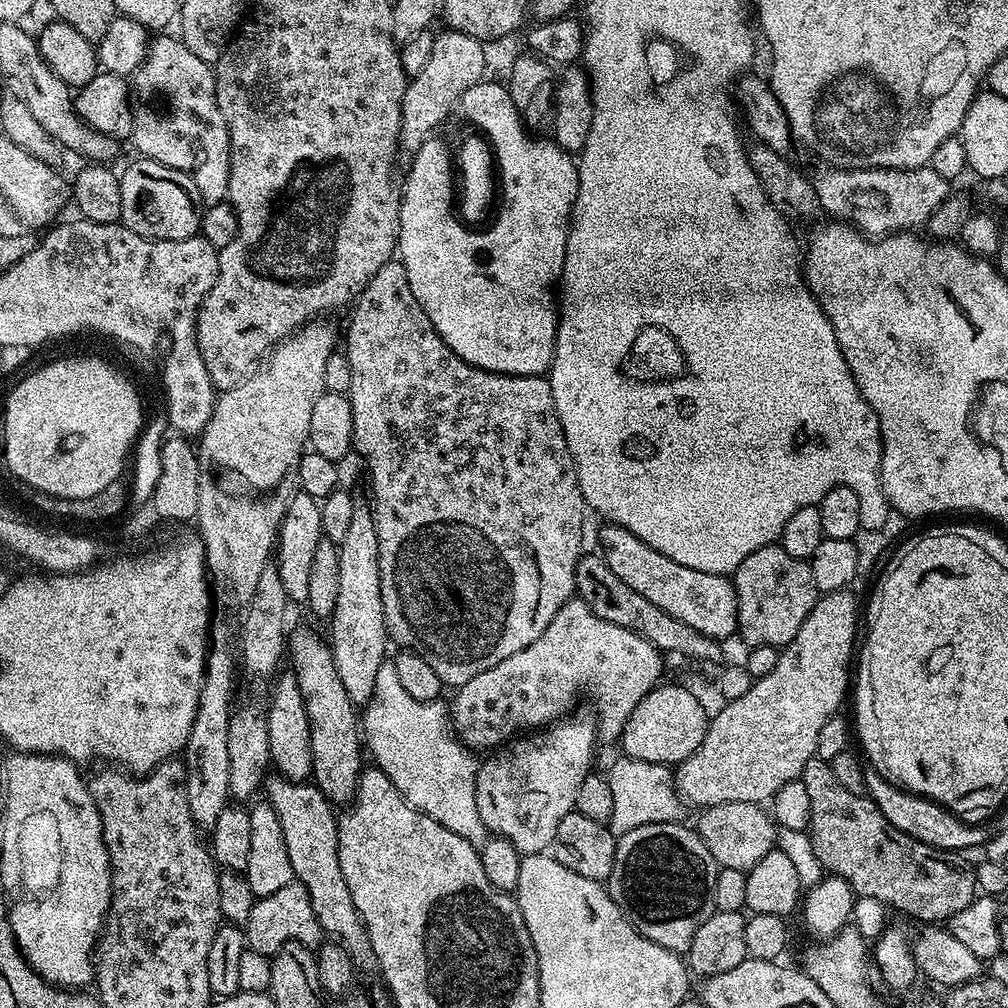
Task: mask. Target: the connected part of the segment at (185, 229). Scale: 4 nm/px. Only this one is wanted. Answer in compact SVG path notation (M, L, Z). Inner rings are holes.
M135 158L119 173L122 214L120 220L125 228L142 234L145 240L181 240L200 232L202 219L202 201L194 186L191 175L177 168L166 166L157 160Z

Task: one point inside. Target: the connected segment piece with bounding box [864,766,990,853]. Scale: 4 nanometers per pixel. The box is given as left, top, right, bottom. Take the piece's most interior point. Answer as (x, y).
(926, 821)

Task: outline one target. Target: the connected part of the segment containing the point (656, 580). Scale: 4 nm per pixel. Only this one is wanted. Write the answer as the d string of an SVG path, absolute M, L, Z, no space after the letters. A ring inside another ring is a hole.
M605 523L603 527L599 551L610 570L614 570L630 590L638 590L638 594L654 602L658 610L678 618L678 622L686 622L686 626L694 626L698 634L706 634L711 640L727 642L731 636L737 635L740 623L736 585L727 575L719 576L682 566L664 554L658 554L622 526Z

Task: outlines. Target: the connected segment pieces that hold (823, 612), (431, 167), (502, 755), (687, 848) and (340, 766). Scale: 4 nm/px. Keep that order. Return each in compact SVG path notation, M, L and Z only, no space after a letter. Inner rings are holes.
M852 590L842 592L826 592L817 599L815 606L812 608L811 614L806 618L806 622L802 622L802 626L798 630L798 634L794 634L794 638L789 644L785 644L780 657L778 658L778 666L774 666L774 670L770 674L766 674L766 678L761 680L753 680L750 690L746 694L742 694L742 698L737 700L729 700L723 705L724 709L720 713L711 717L708 725L708 733L702 742L702 746L698 746L698 750L690 759L685 760L679 765L678 771L675 773L676 787L683 799L688 800L692 804L700 804L699 806L707 806L710 804L725 804L726 802L750 802L751 804L760 804L761 802L771 801L772 796L779 788L786 786L786 782L800 779L802 770L806 766L806 762L813 759L816 755L816 747L818 746L818 730L822 730L822 726L826 726L826 722L831 716L837 715L841 711L840 703L844 700L844 695L850 692L850 672L848 676L848 663L853 663L854 648L852 652L852 643L858 640L858 632L856 636L856 596Z
M481 82L468 88L466 94L460 99L462 106L468 107L468 112L472 115L472 121L484 124L488 128L492 140L496 140L496 148L500 151L500 164L504 164L504 189L508 192L508 205L506 211L496 220L496 228L491 230L465 230L456 224L456 219L450 210L448 201L448 160L438 150L438 145L426 141L425 144L416 151L416 155L411 157L412 169L408 172L408 181L402 184L402 195L400 202L400 239L398 241L398 259L404 265L406 278L410 278L410 290L414 290L414 298L418 298L418 306L426 310L426 318L434 326L434 330L446 342L450 350L458 358L462 358L468 364L473 364L475 368L481 368L487 372L494 372L497 376L544 376L551 369L552 355L556 349L556 322L558 319L558 300L552 296L552 279L561 275L564 266L564 248L568 244L568 229L572 218L572 205L576 202L576 191L580 185L580 169L577 161L569 153L565 152L559 144L546 138L540 144L532 144L531 138L524 140L528 132L520 132L520 124L516 124L516 115L520 111L514 106L512 95L508 93L507 87L503 83L488 84Z
M561 718L537 731L513 738L495 749L488 761L476 770L476 801L478 814L492 836L509 840L522 854L540 854L551 849L554 834L558 834L558 822L574 811L578 789L593 771L592 755L598 749L596 726L591 719L568 720Z
M683 823L647 824L630 830L616 841L614 866L608 875L606 887L612 900L624 911L624 916L650 942L662 946L677 954L687 954L690 942L694 942L694 934L702 922L711 916L714 902L714 882L718 865L706 850L706 842L702 842L700 833L695 827L683 828Z
M312 628L291 629L286 640L286 652L292 655L292 668L298 686L302 690L302 698L306 706L306 714L310 722L310 734L312 735L312 774L320 793L333 805L351 801L356 795L356 784L360 781L362 763L360 764L360 748L362 752L362 740L358 735L358 712L352 703L350 694L346 694L346 686L342 686L342 678L338 678L336 663L332 657L332 649L329 641L324 640Z

